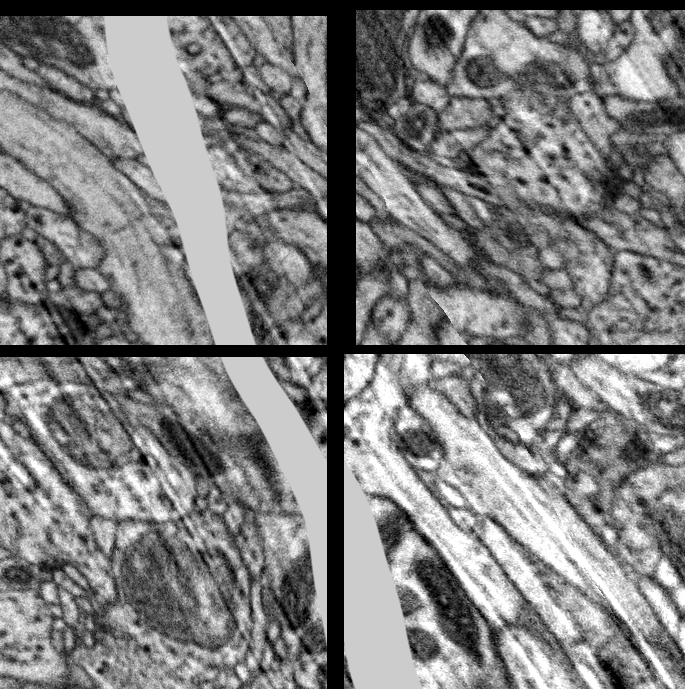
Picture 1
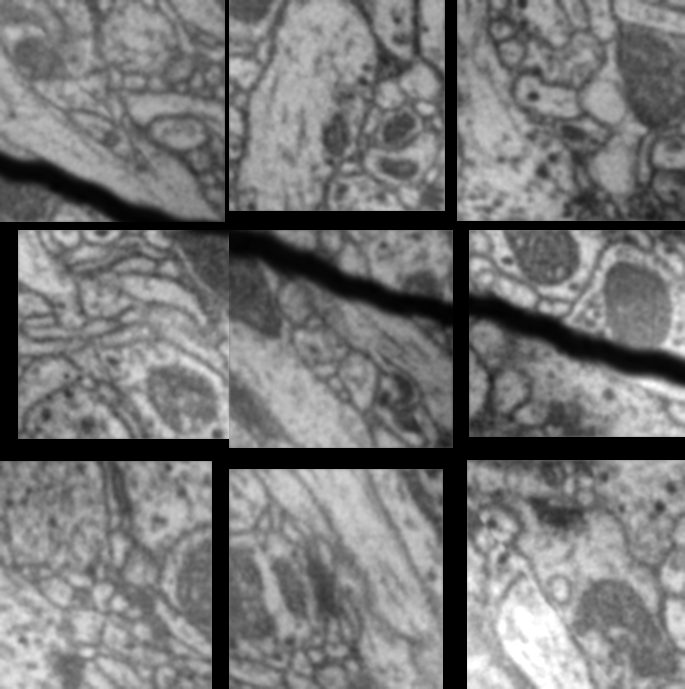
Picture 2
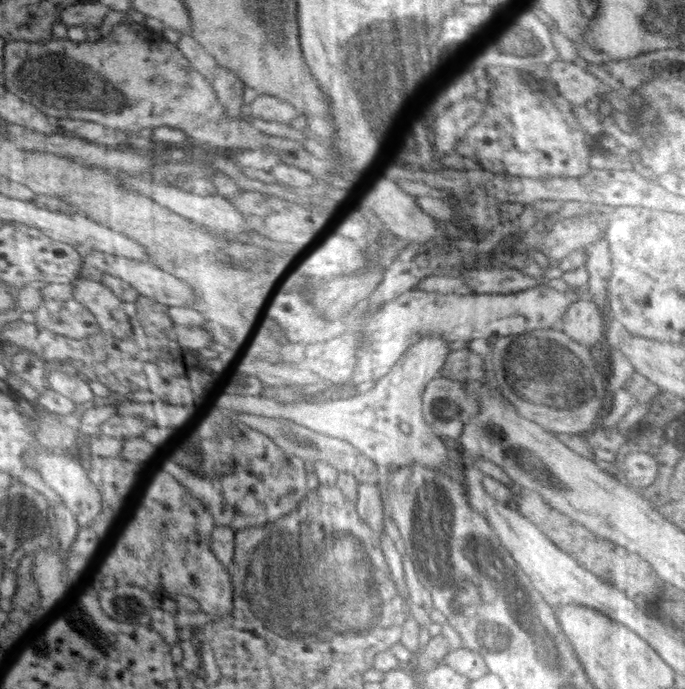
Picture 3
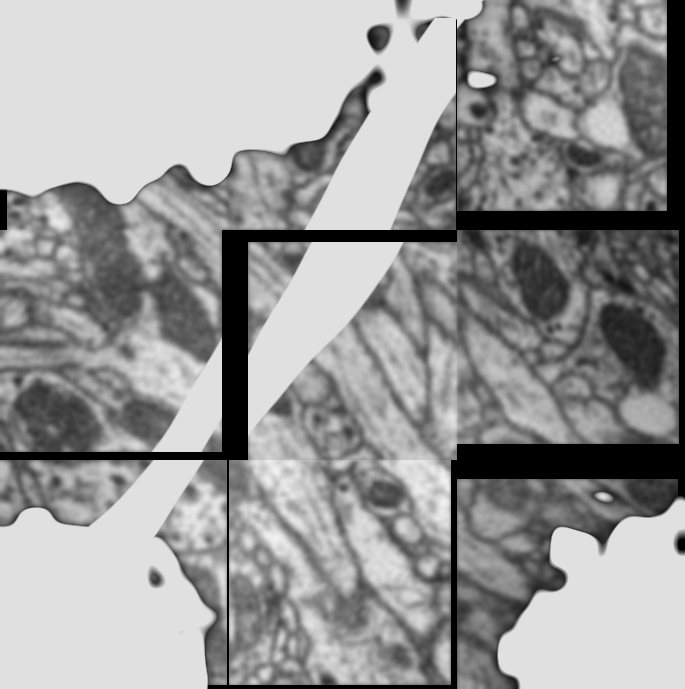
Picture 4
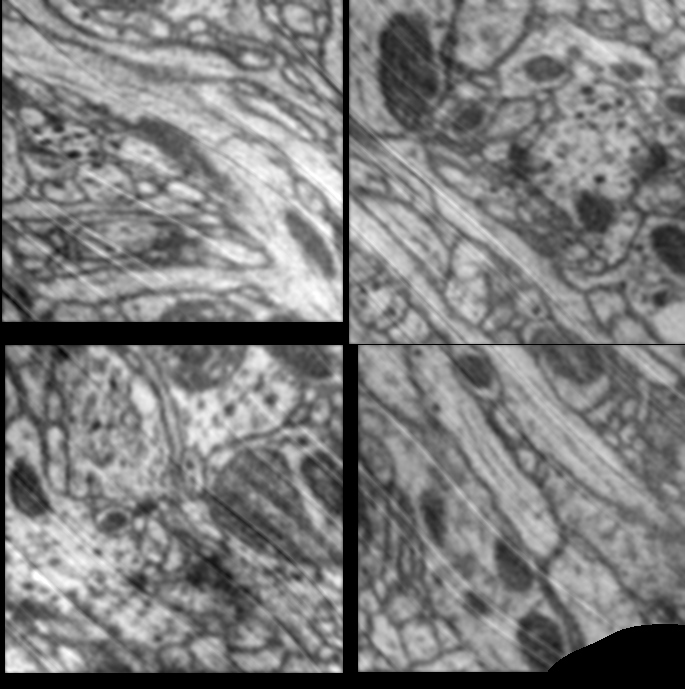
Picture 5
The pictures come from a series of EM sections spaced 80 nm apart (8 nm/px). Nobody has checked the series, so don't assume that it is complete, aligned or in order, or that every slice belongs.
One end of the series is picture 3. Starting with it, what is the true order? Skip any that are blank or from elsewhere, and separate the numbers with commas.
3, 1, 5, 4, 2

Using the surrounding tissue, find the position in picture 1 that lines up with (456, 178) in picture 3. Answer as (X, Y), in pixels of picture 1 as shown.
(451, 174)

